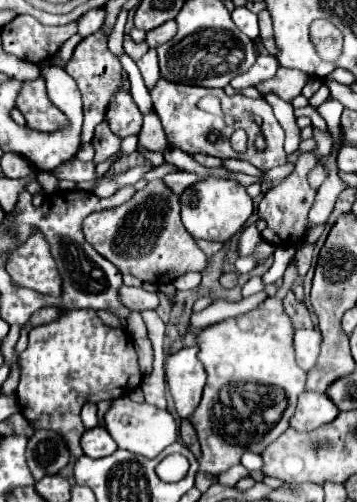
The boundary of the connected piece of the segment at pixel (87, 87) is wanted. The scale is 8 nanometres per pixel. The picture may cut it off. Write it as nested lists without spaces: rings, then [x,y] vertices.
[[[98,29],[96,33],[88,35],[86,39],[82,39],[76,49],[74,55],[70,59],[70,63],[66,65],[66,73],[78,83],[78,89],[82,93],[82,101],[84,101],[84,127],[82,127],[82,143],[90,143],[94,137],[94,129],[96,125],[104,119],[106,115],[106,105],[110,105],[110,97],[114,97],[114,93],[122,87],[124,83],[124,69],[118,61],[118,57],[114,57],[110,53],[110,49],[106,47],[106,33],[102,33],[102,29]]]

